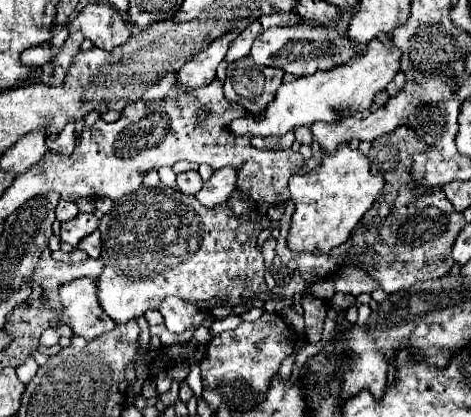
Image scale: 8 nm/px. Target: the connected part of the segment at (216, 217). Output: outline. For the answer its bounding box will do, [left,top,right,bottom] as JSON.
[97,187,269,323]

